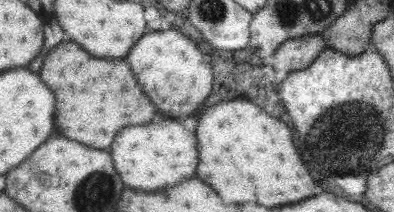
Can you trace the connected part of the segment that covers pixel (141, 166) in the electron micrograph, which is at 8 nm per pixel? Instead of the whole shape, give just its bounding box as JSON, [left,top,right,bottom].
[109,121,197,193]

